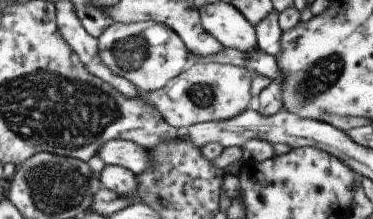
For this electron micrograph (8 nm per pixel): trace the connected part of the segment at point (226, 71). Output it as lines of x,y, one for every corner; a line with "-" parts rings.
193,63
176,78
157,91
140,92
140,98
153,106
160,116
174,128
235,119
247,111
251,102
250,87
254,74
245,67
228,63

